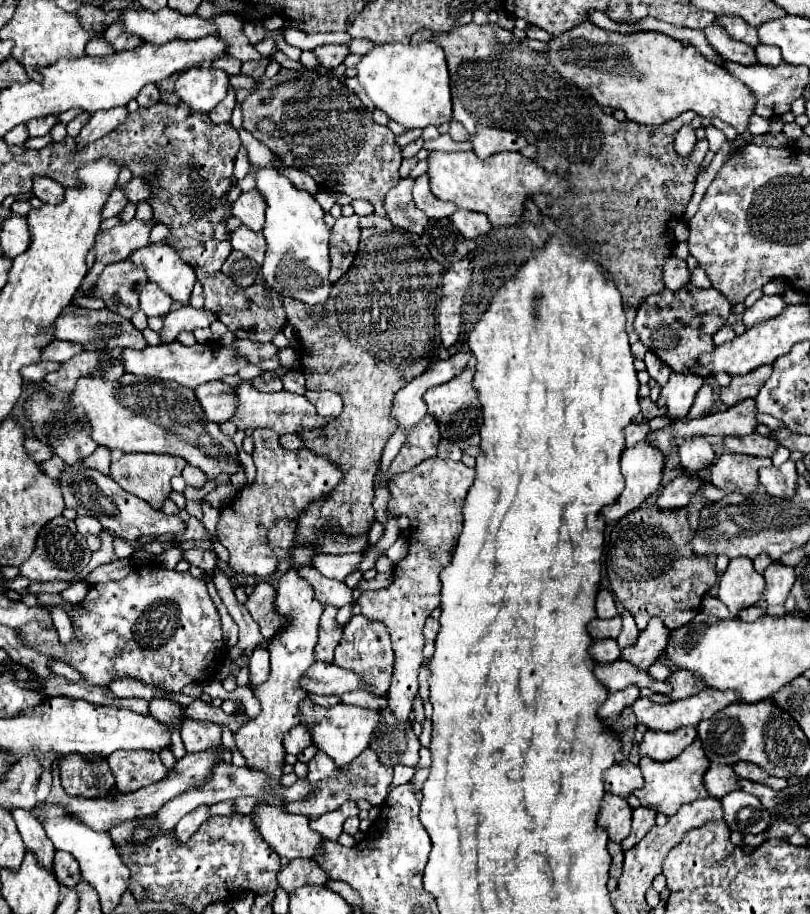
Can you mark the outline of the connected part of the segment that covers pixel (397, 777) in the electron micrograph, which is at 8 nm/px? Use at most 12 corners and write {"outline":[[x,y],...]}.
{"outline":[[404,765],[394,767],[394,781],[396,785],[408,783],[414,775],[414,769]]}

